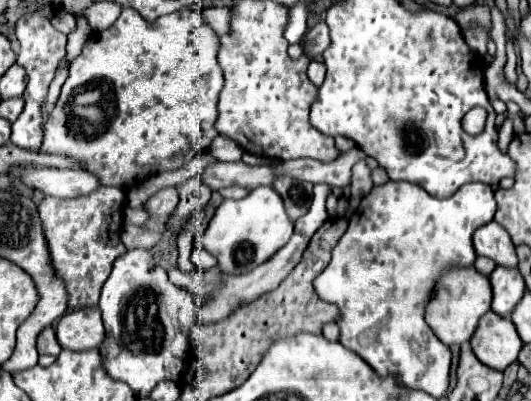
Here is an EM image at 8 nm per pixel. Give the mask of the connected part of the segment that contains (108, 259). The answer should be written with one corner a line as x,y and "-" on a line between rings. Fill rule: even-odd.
102,186
86,196
78,198
54,198
44,196
38,206
42,218
42,230
50,246
50,262
62,278
68,292
68,308
94,308
98,306
100,288
112,272
112,264
126,252
120,240
124,222
126,194
118,188

